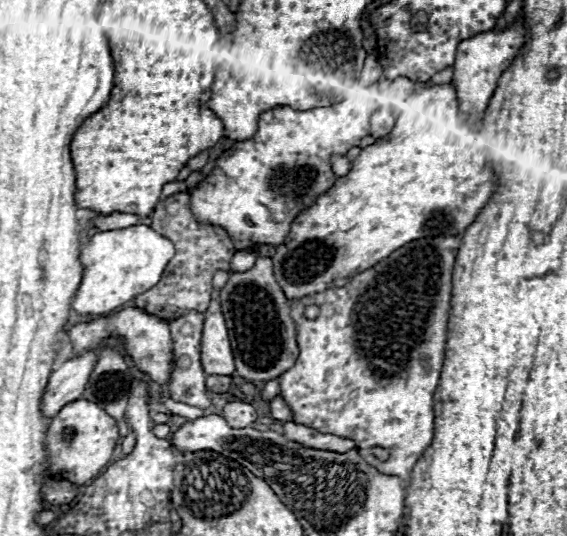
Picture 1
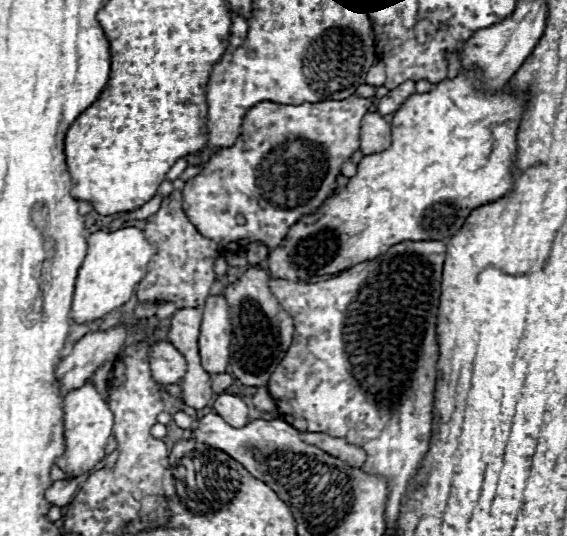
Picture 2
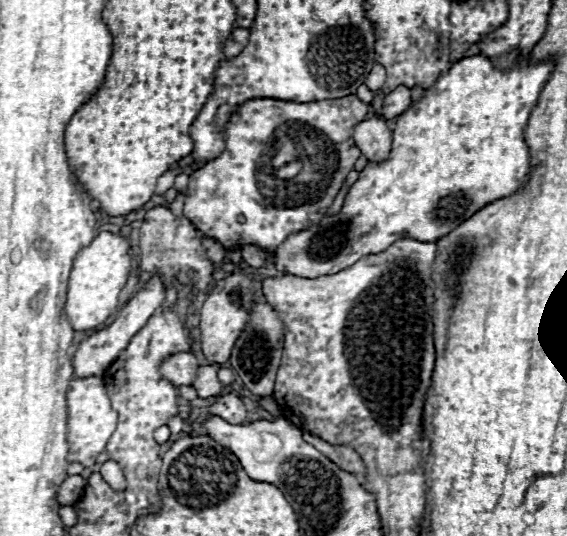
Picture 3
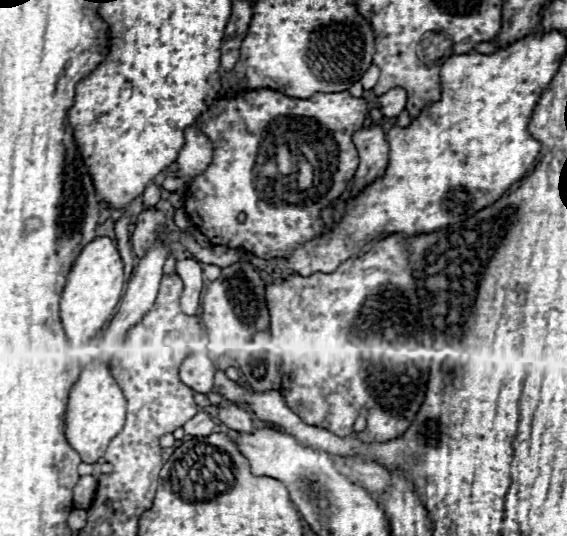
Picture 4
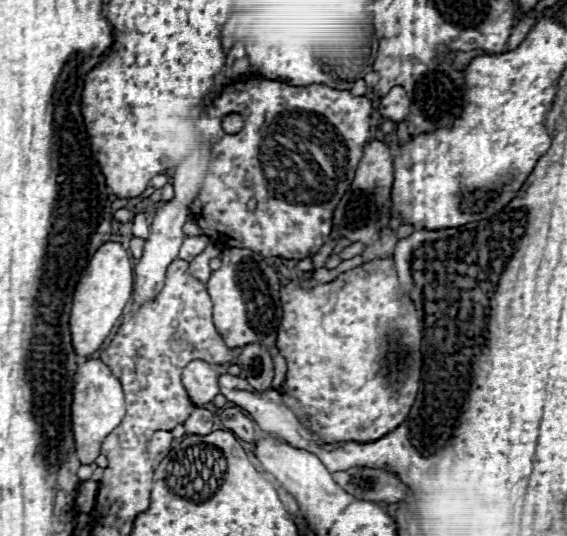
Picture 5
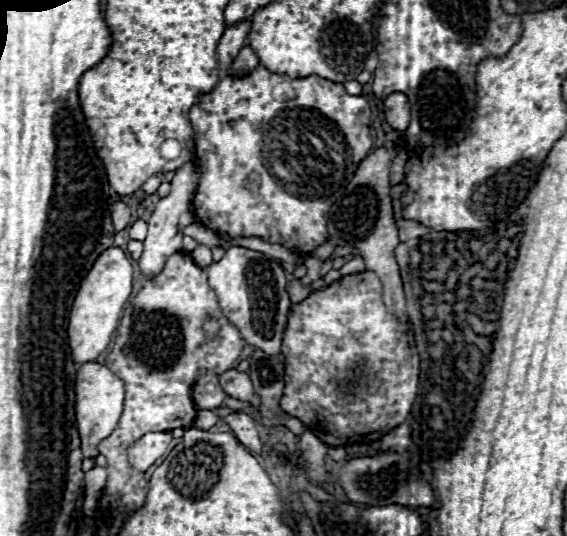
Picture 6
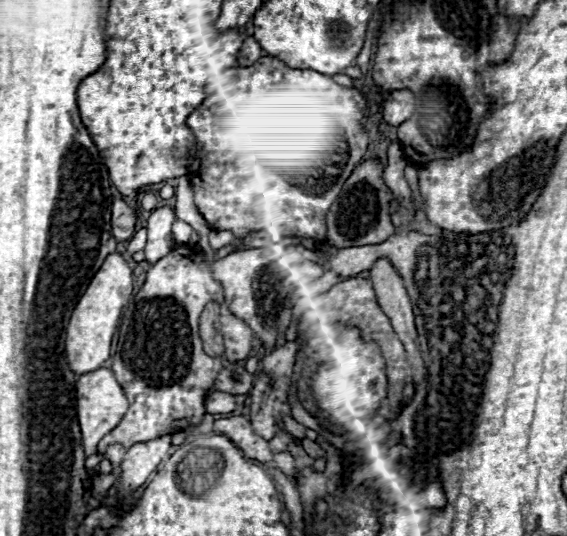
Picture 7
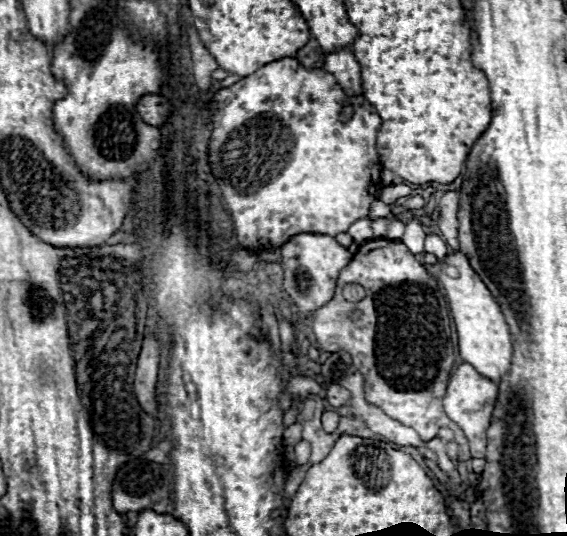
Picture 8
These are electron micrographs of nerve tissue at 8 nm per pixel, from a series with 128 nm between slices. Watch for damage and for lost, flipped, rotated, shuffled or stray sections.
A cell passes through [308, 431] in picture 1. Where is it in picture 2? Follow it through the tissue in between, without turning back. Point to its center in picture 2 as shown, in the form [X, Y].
[336, 447]

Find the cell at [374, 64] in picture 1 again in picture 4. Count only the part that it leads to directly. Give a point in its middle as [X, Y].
[369, 82]

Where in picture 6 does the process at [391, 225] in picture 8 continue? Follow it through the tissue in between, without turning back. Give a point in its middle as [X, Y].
[201, 235]

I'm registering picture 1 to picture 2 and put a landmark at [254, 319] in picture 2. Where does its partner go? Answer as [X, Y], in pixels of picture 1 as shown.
[259, 320]

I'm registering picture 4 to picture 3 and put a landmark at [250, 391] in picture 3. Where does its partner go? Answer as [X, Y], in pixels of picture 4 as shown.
[254, 391]

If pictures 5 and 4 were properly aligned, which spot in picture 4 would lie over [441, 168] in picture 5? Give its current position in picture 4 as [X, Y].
[437, 168]

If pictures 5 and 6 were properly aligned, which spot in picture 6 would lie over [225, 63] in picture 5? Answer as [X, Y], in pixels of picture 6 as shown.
[225, 63]

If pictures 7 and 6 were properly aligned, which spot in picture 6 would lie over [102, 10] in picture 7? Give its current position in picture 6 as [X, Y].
[100, 5]

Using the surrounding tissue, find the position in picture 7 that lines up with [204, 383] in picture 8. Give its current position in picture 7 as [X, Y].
[358, 379]

